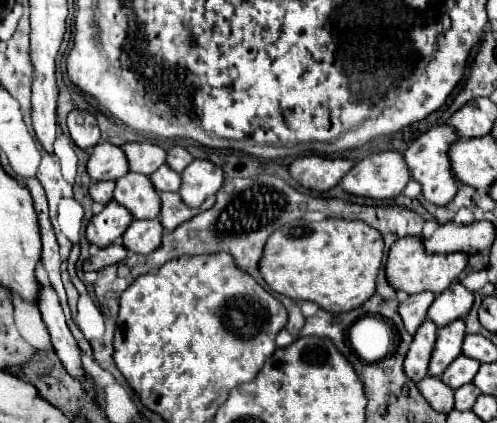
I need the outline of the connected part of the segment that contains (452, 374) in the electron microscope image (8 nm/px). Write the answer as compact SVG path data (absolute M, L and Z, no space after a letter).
M459 355L441 375L441 381L445 381L451 389L459 389L465 383L471 383L473 377L477 375L481 363L475 359L469 359L465 355Z

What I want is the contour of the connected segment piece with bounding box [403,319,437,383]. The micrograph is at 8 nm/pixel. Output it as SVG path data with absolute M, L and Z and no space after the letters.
M423 321L417 333L413 335L413 343L409 347L409 353L403 363L405 375L413 381L419 383L427 375L427 365L433 353L433 343L437 339L437 327L433 321Z

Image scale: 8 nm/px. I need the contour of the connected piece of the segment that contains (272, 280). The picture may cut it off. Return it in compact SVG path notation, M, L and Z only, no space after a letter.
M297 219L285 223L265 243L259 259L259 273L279 295L293 301L313 301L333 315L361 307L375 291L375 277L381 267L383 239L377 229L357 219Z

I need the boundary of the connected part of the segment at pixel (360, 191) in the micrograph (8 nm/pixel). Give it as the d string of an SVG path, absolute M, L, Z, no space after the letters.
M383 151L355 163L341 179L341 189L349 195L389 201L405 189L409 179L411 175L403 155L395 151Z

